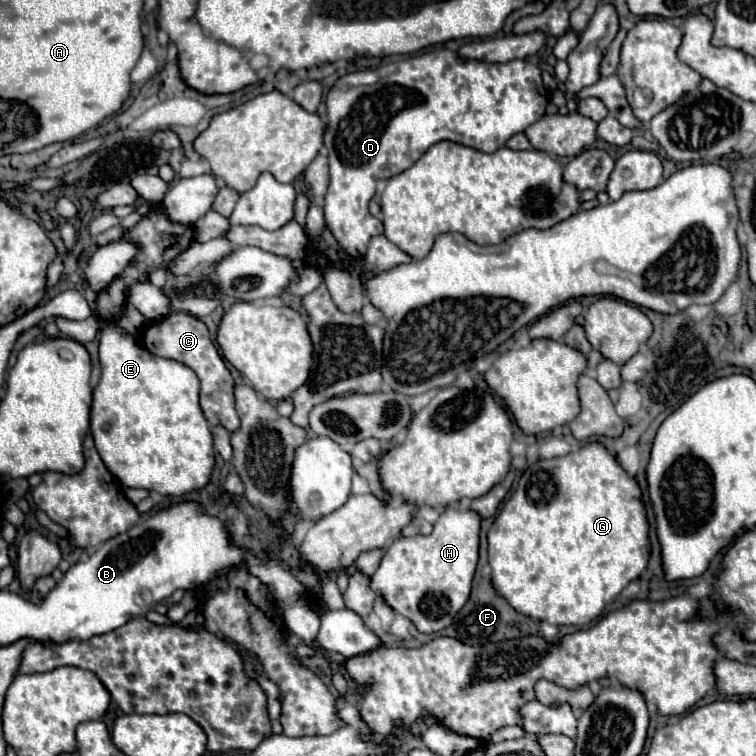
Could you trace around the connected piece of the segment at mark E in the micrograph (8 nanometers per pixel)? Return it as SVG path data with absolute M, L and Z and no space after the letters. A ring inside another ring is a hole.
M103 328L99 360L101 380L93 392L91 432L97 452L109 472L129 488L155 490L163 496L183 496L203 488L211 478L215 452L209 424L199 408L199 378L195 372L177 360L147 352L133 336L123 336L115 328Z

